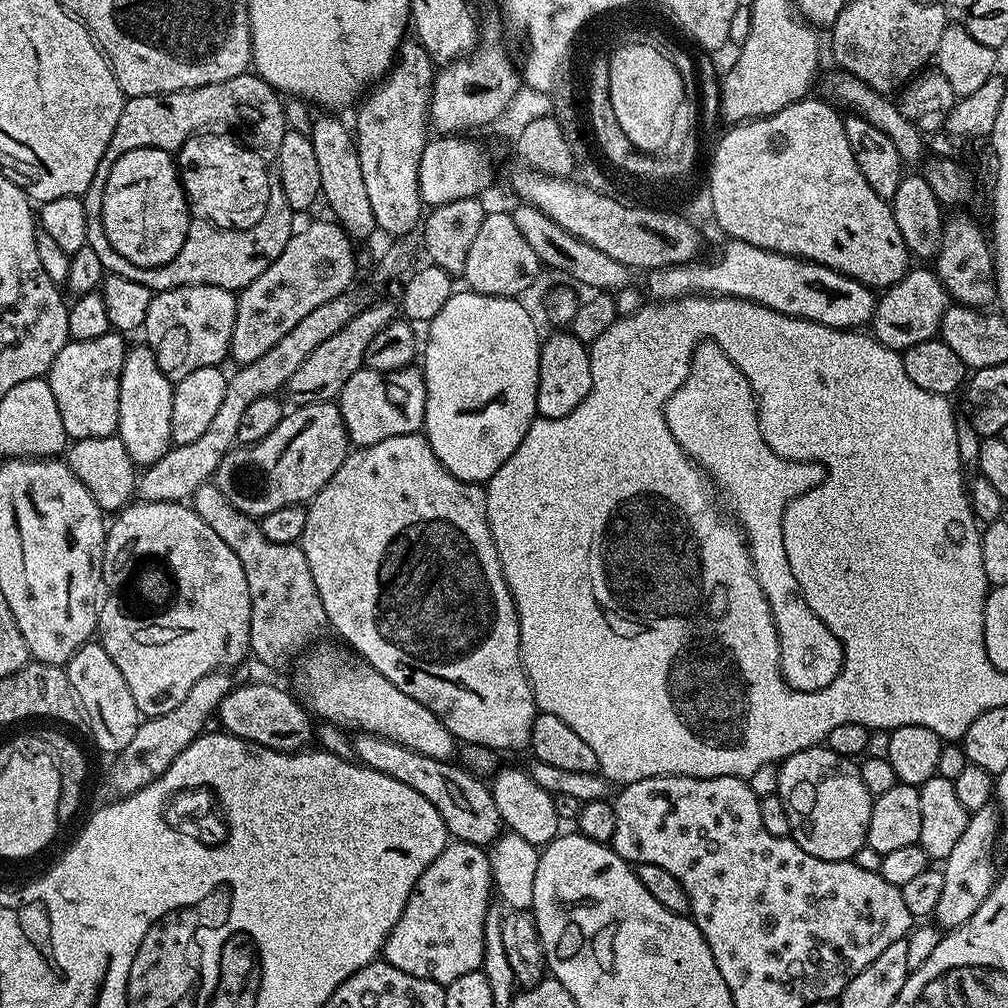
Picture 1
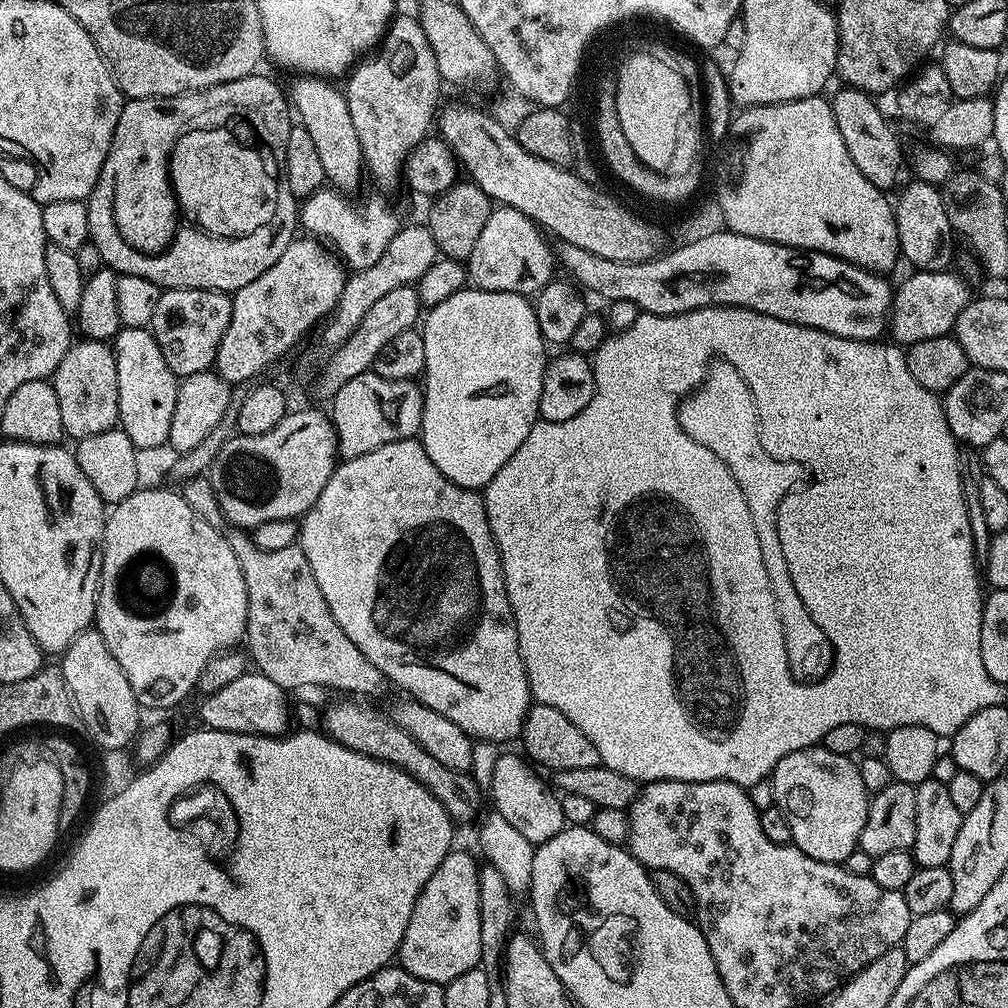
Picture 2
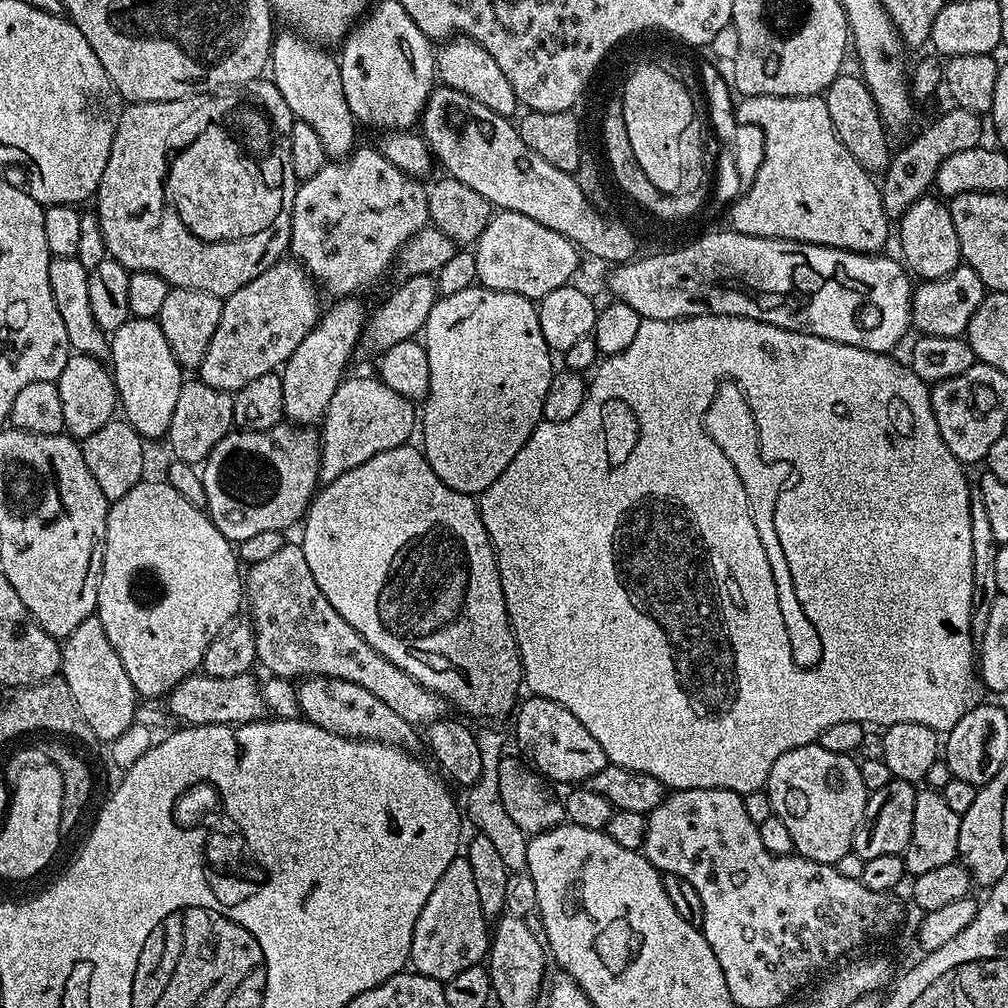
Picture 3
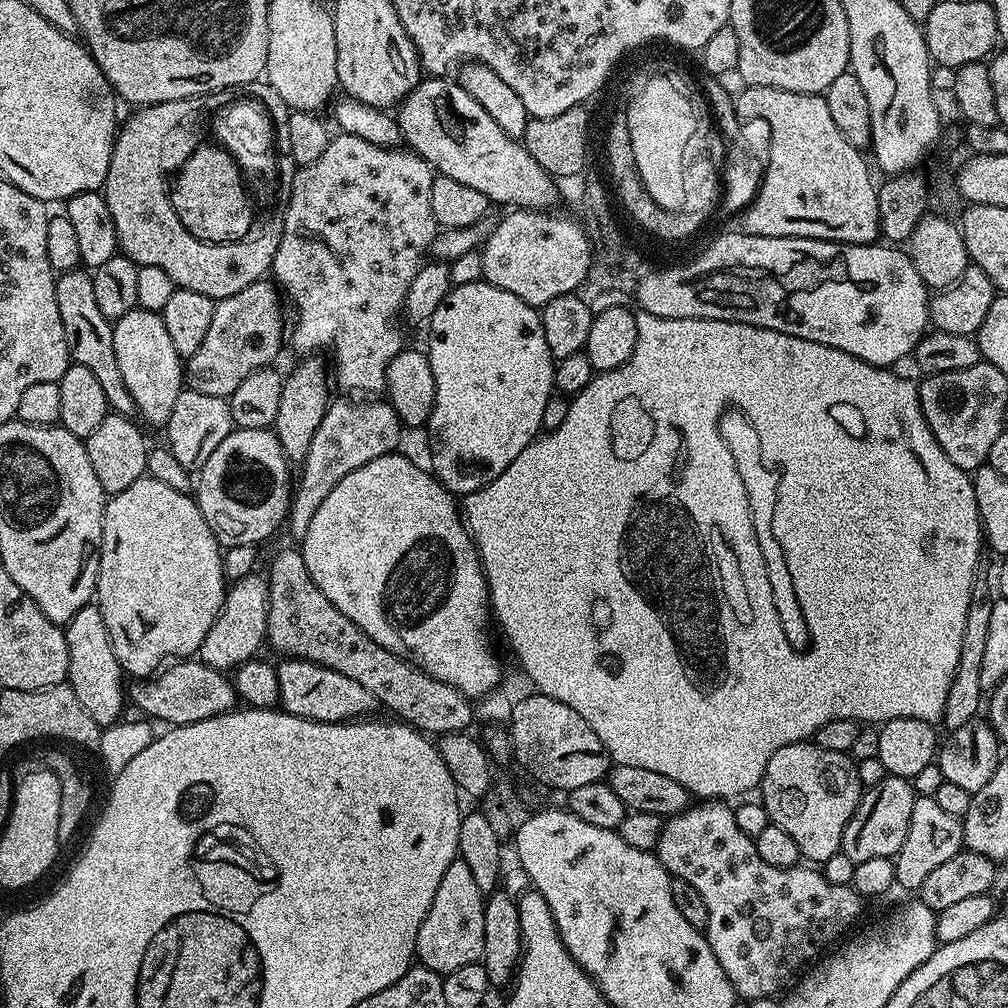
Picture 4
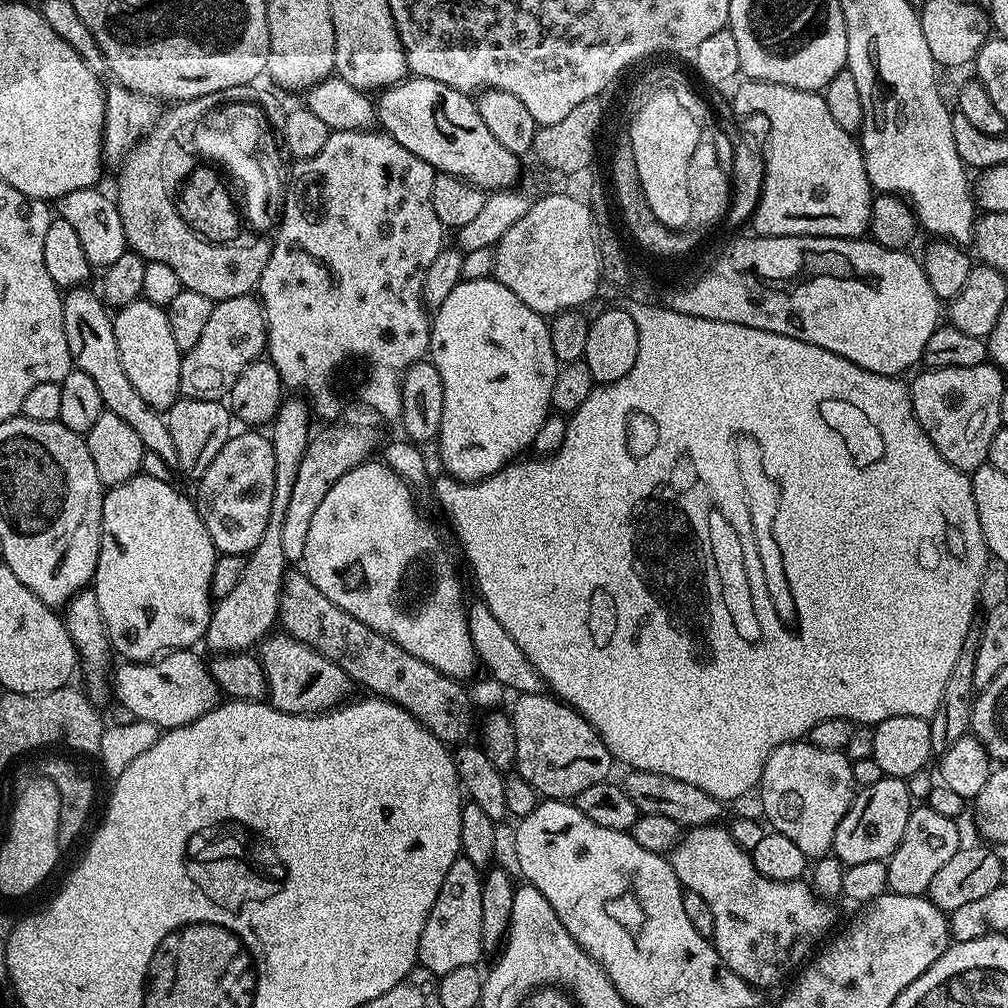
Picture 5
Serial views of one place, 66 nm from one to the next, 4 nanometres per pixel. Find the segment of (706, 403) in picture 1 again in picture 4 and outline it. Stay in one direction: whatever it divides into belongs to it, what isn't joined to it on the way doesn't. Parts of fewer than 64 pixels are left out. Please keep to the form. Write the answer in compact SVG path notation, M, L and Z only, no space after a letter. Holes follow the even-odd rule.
M739 410L725 412L720 417L720 433L730 450L730 454L734 458L734 462L738 466L738 474L742 478L742 486L748 495L748 509L752 515L752 525L756 531L756 541L764 555L764 565L768 575L770 604L780 619L780 625L784 631L784 643L797 650L807 649L812 643L810 630L806 626L806 618L802 614L802 606L798 606L798 594L794 594L794 582L790 578L790 566L786 566L786 558L782 554L782 546L778 546L778 538L774 538L774 510L776 509L776 499L780 493L779 475L766 463L766 449L760 445L758 430L754 430L754 426L745 418L743 412Z

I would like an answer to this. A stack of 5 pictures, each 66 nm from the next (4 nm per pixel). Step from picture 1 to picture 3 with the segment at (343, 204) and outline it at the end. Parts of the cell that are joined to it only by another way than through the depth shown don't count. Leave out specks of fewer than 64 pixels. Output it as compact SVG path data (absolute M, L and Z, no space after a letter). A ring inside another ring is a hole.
M288 31L290 32L284 32L281 36L279 33L273 39L270 79L282 94L293 117L306 122L306 126L312 127L318 133L318 139L322 141L322 150L326 150L328 157L343 158L357 147L358 121L352 116L350 106L346 102L346 94L342 94L340 61L333 53L332 56L328 53L327 47L295 31Z

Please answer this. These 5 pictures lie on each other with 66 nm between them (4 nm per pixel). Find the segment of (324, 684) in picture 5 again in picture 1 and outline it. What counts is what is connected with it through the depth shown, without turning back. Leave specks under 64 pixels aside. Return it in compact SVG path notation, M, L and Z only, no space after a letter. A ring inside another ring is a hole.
M369 732L355 733L351 741L356 751L355 759L365 768L373 768L390 778L398 778L398 782L406 782L410 790L418 790L418 794L422 794L422 798L426 798L426 802L430 802L430 806L434 806L434 810L442 814L442 822L449 837L455 838L461 844L481 846L489 846L499 839L502 821L491 787L476 773L469 772L456 762L426 758L418 754L418 750L410 750L398 742Z

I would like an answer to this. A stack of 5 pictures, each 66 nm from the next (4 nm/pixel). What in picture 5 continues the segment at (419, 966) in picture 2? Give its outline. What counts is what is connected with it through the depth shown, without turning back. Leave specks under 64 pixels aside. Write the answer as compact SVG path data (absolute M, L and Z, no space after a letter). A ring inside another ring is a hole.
M461 854L457 856L454 866L446 874L446 882L442 882L442 890L430 910L430 918L426 918L426 926L422 930L422 938L418 946L418 964L428 968L437 978L450 974L450 970L458 970L458 966L479 965L480 956L485 955L482 942L482 872L475 864Z

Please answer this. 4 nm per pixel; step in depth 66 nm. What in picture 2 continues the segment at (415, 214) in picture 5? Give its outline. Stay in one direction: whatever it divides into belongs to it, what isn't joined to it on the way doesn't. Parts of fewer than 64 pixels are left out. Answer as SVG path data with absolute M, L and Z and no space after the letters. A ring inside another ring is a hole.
M325 186L299 205L298 220L309 237L323 242L349 269L374 266L382 258L382 250L390 246L390 238L398 234L402 219L388 205L384 196L372 196L365 204L351 204L345 193Z

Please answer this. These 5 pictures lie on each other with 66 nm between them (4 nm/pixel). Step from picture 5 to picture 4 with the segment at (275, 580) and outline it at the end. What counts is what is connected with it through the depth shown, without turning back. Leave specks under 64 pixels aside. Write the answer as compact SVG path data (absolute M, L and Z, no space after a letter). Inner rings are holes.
M316 354L309 355L292 373L284 376L282 398L278 401L278 418L274 431L282 450L286 454L289 465L303 465L306 454L310 450L310 442L314 438L314 430L322 423L330 403L328 396L328 380L330 384L330 368L327 363L320 361ZM259 571L251 572L235 581L225 593L220 614L210 628L198 653L201 663L223 672L238 668L253 659L267 639L269 590L267 577Z

